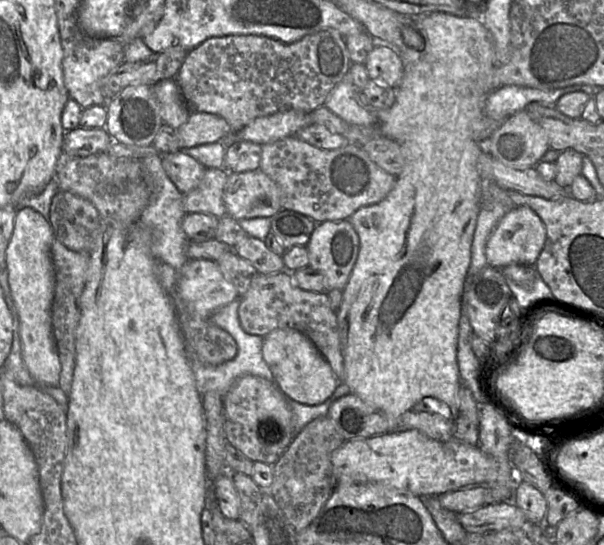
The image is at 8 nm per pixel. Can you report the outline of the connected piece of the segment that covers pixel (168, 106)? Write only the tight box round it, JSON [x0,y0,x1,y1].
[152,79,191,129]

